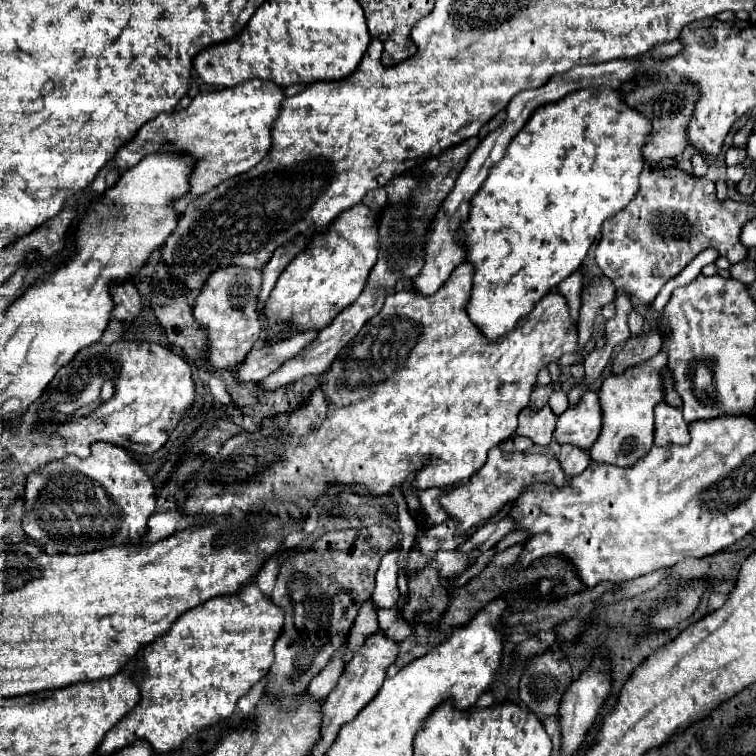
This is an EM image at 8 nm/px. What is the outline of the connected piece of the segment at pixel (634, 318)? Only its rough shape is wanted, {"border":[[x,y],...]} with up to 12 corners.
{"border":[[633,309],[628,318],[631,336],[642,332],[643,318]]}

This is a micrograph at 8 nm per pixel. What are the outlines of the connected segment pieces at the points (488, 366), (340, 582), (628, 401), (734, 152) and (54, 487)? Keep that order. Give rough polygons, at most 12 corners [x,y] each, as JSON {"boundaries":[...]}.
{"boundaries":[[[461,262],[395,292],[293,416],[239,432],[193,518],[469,480],[543,366],[563,294],[483,338]],[[329,532],[285,558],[265,690],[293,698],[327,666],[399,536]],[[665,354],[605,378],[589,456],[631,466],[653,446]],[[731,146],[727,150],[727,166],[743,164],[747,148]],[[95,442],[25,484],[25,534],[55,552],[141,544],[155,488]]]}

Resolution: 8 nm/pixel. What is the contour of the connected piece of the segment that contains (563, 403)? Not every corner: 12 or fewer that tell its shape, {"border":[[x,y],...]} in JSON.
{"border":[[553,392],[551,410],[559,416],[567,410],[565,392]]}

